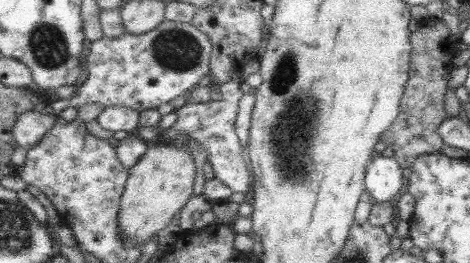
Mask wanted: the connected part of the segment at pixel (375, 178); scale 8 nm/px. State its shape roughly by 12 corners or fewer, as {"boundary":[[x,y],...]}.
{"boundary":[[375,155],[367,165],[367,191],[377,202],[404,188],[403,166]]}

